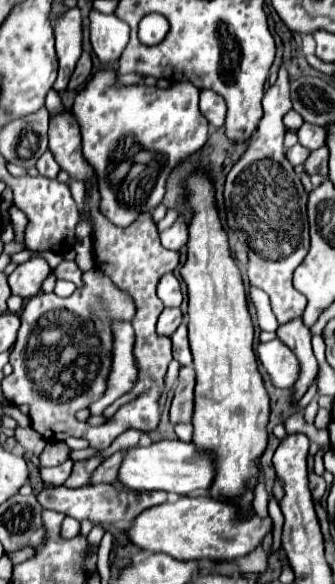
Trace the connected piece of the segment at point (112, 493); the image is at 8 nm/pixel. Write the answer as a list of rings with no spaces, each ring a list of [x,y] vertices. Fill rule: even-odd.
[[[89,484],[81,488],[65,488],[65,486],[43,488],[37,494],[37,500],[43,508],[61,512],[79,522],[89,520],[93,524],[111,524],[117,520],[133,520],[141,510],[167,502],[167,494],[165,492],[131,492],[129,488],[123,488],[117,484]]]

